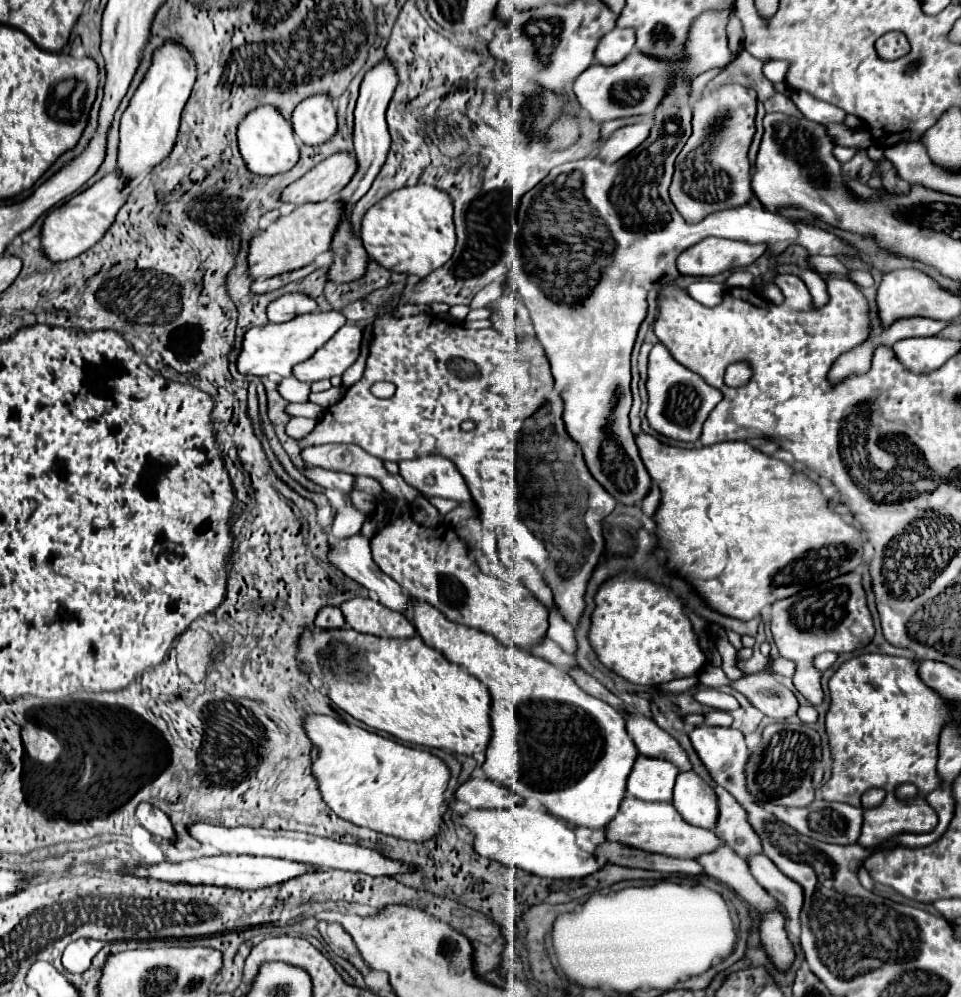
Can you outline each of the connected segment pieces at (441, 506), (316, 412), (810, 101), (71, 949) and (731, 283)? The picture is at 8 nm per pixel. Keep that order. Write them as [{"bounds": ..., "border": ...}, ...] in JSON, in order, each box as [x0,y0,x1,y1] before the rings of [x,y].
[{"bounds":[429,497,457,515],"border":[[[433,497],[433,499],[429,499],[431,501],[431,505],[439,511],[439,515],[447,515],[453,507],[457,507],[457,503],[455,501],[449,501],[449,499],[437,499],[437,497]]]},{"bounds":[287,403,323,419],"border":[[[289,403],[287,405],[287,413],[293,417],[313,417],[319,419],[319,415],[323,413],[323,407],[315,405],[315,403]]]},{"bounds":[791,93,845,123],"border":[[[791,93],[791,101],[797,105],[797,109],[811,121],[817,123],[843,123],[845,111],[839,107],[833,107],[829,103],[823,103],[809,93]]]},{"bounds":[63,939,105,973],"border":[[[79,939],[79,941],[69,943],[65,947],[65,953],[63,953],[63,967],[69,973],[87,971],[89,963],[101,951],[101,947],[105,947],[105,943],[103,941],[93,941],[93,939]]]},{"bounds":[727,271,754,288],"border":[[[739,271],[733,273],[727,280],[728,288],[751,288],[753,286],[754,278],[746,271]]]}]

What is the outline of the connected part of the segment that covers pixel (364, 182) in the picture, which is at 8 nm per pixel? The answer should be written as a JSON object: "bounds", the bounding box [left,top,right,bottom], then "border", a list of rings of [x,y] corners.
{"bounds":[339,59,397,207],"border":[[[383,59],[371,71],[367,71],[361,83],[361,93],[359,93],[357,107],[355,107],[355,155],[357,155],[359,169],[353,181],[341,191],[341,197],[339,197],[345,205],[349,203],[349,207],[353,207],[369,191],[373,179],[377,177],[389,153],[391,139],[389,139],[389,131],[385,123],[385,111],[387,111],[389,99],[393,97],[395,87],[397,87],[397,71],[393,71],[393,63],[389,63],[389,59]]]}

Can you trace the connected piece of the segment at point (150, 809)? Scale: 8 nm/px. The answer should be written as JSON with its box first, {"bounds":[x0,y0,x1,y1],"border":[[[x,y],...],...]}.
{"bounds":[137,803,177,843],"border":[[[141,803],[141,805],[137,807],[137,819],[139,819],[139,823],[141,823],[151,835],[159,835],[161,839],[165,839],[165,841],[169,841],[169,843],[175,843],[175,841],[177,841],[175,829],[173,829],[169,817],[167,817],[161,809],[157,809],[157,807],[149,805],[149,803]]]}

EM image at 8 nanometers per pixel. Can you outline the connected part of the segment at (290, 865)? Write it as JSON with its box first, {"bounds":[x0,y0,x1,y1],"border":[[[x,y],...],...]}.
{"bounds":[123,855,311,889],"border":[[[213,855],[213,857],[199,857],[191,861],[181,863],[159,863],[151,867],[135,867],[135,869],[123,869],[125,873],[133,873],[139,877],[151,877],[161,879],[169,883],[203,883],[203,885],[221,885],[221,887],[235,887],[235,889],[261,889],[267,885],[283,883],[287,879],[293,879],[297,875],[303,875],[311,871],[311,867],[287,861],[287,859],[273,859],[273,857],[251,857],[251,855]]]}

